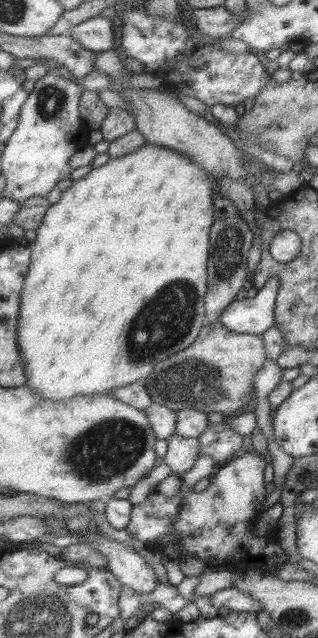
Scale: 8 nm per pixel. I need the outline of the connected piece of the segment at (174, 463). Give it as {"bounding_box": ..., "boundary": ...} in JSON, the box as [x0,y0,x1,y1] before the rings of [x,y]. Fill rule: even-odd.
{"bounding_box":[162,433,198,476],"boundary":[[[173,433],[166,438],[166,453],[162,459],[175,476],[182,476],[198,458],[198,438]]]}

